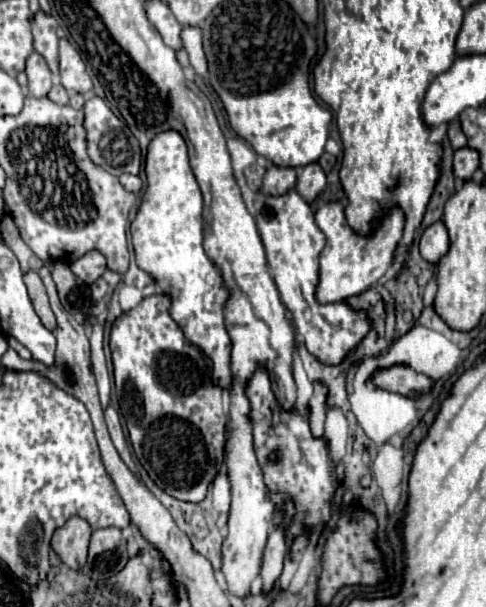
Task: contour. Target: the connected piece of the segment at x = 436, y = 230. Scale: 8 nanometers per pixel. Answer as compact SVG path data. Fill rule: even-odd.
M442 221L430 225L420 237L420 255L430 263L438 263L448 253L448 247L450 239Z

